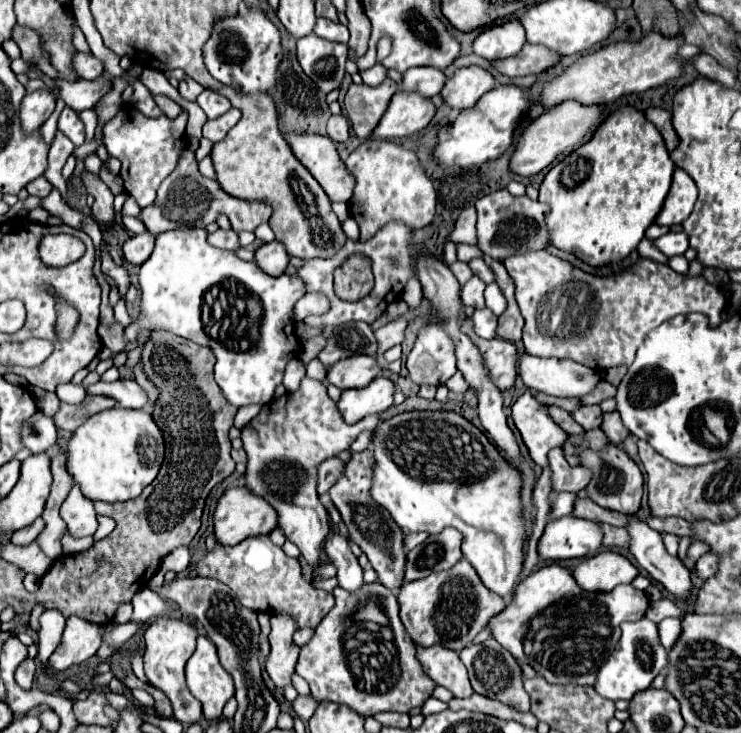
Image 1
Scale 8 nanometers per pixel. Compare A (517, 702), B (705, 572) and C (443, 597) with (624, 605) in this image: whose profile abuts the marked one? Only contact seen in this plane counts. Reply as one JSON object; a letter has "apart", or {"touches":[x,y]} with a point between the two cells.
{"A":{"touches":[505,649]},"B":"apart","C":{"touches":[497,613]}}

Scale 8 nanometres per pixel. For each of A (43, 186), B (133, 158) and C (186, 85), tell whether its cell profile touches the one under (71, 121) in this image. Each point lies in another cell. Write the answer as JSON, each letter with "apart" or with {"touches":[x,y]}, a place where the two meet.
{"A":"apart","B":"apart","C":"apart"}

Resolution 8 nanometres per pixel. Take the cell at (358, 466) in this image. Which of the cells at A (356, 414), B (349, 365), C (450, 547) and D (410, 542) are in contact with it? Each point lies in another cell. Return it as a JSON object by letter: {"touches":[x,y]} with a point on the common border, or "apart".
{"A":"apart","B":"apart","C":{"touches":[404,565]},"D":{"touches":[403,543]}}

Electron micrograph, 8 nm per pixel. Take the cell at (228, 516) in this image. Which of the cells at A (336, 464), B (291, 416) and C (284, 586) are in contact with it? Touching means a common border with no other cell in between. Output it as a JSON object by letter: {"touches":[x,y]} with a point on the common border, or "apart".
{"A":"apart","B":{"touches":[265,501]},"C":{"touches":[241,540]}}

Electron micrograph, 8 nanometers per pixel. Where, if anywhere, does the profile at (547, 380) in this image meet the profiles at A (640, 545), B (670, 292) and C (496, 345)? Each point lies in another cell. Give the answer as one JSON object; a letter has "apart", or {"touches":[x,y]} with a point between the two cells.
{"A":"apart","B":{"touches":[563,358]},"C":{"touches":[517,363]}}

